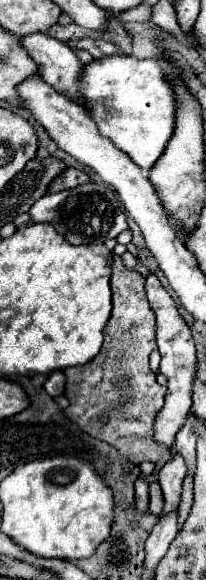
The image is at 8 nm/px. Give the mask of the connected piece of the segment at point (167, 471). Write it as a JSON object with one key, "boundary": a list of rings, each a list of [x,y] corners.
{"boundary":[[[174,455],[172,461],[168,461],[158,471],[158,483],[164,491],[164,509],[160,517],[166,517],[172,511],[178,511],[180,505],[180,493],[182,493],[182,479],[186,475],[186,463],[182,455]]]}

